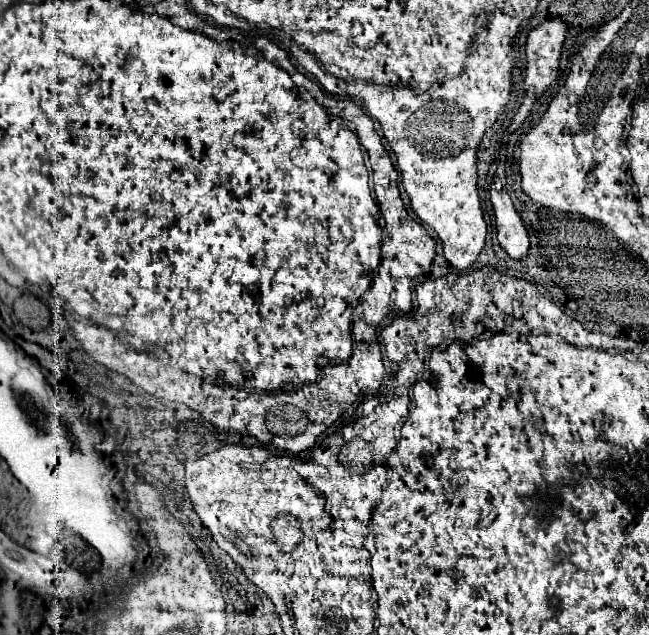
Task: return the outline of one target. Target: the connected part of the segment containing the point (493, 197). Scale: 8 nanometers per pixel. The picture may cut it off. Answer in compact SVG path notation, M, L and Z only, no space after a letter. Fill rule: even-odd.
M496 186L490 188L490 202L494 206L498 242L510 258L522 260L528 256L528 250L530 250L528 228L524 226L524 220L516 212L508 192L506 190L494 192L494 190L496 190Z

